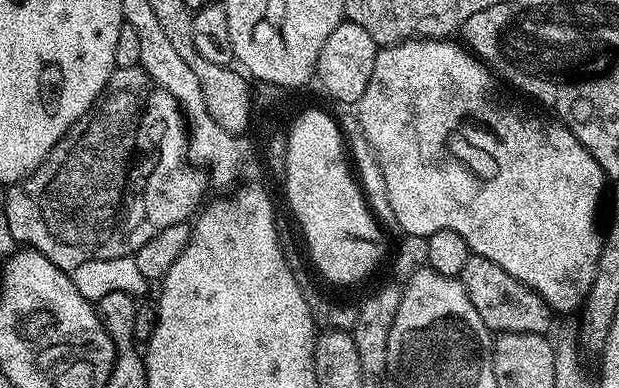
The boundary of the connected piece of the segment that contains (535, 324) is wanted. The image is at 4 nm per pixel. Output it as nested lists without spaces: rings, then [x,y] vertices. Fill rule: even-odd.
[[[471,254],[468,265],[464,265],[460,278],[472,305],[476,305],[476,313],[480,313],[480,321],[484,321],[484,325],[490,332],[507,335],[523,335],[524,333],[546,335],[549,332],[550,318],[552,318],[550,306],[528,285],[504,273],[500,265],[488,261],[488,257]]]

